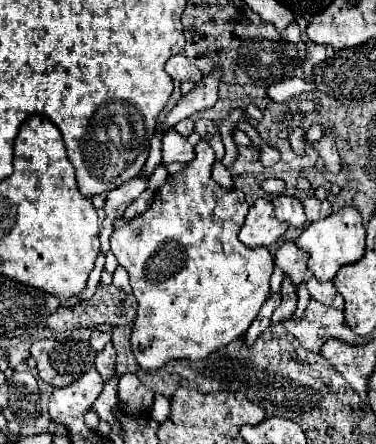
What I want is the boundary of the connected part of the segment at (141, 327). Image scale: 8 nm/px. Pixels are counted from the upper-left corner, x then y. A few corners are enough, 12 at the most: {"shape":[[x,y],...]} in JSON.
{"shape":[[205,139],[111,251],[143,369],[205,359],[269,299]]}

